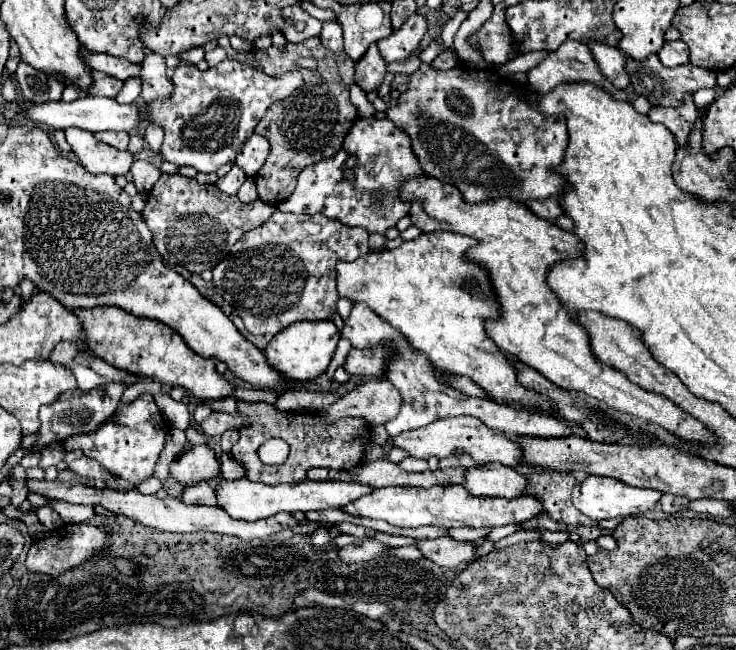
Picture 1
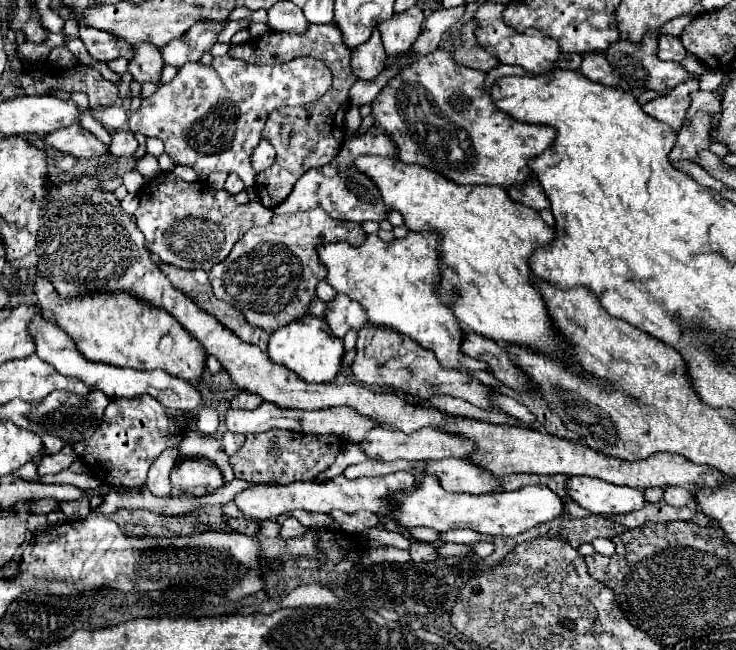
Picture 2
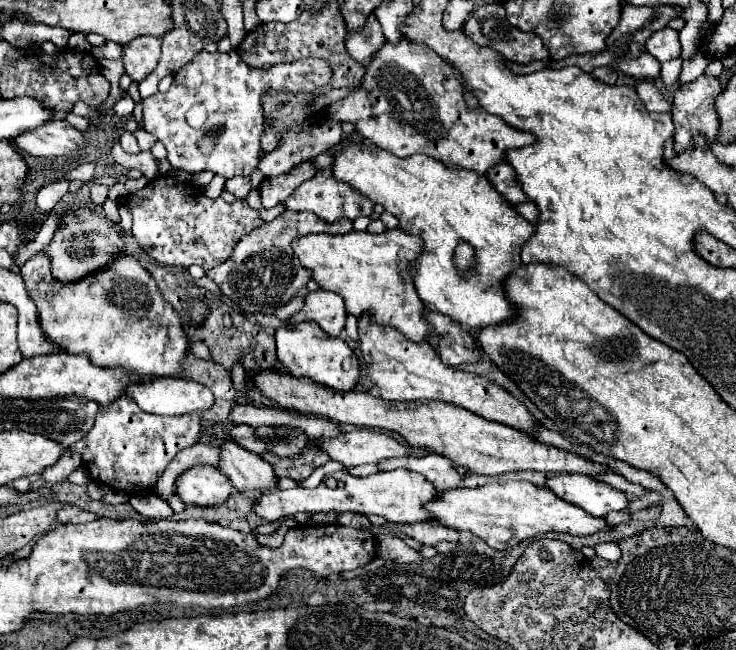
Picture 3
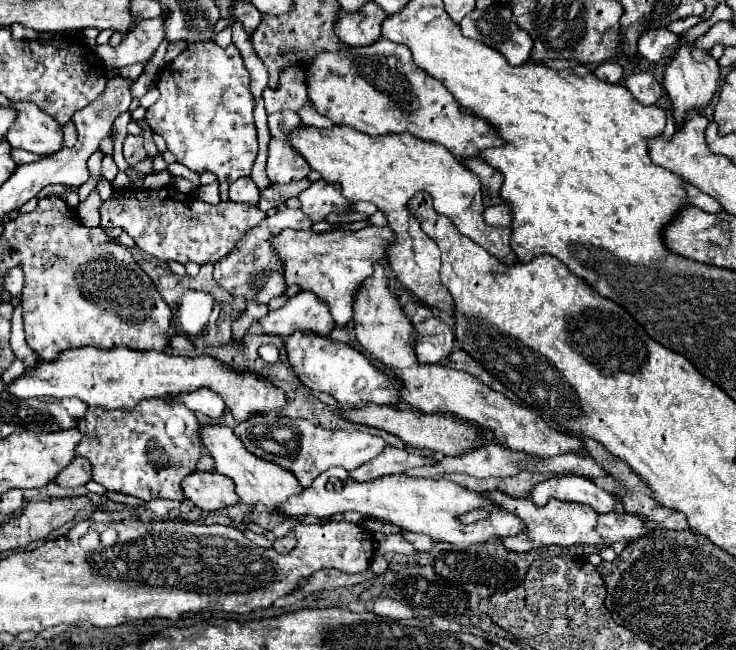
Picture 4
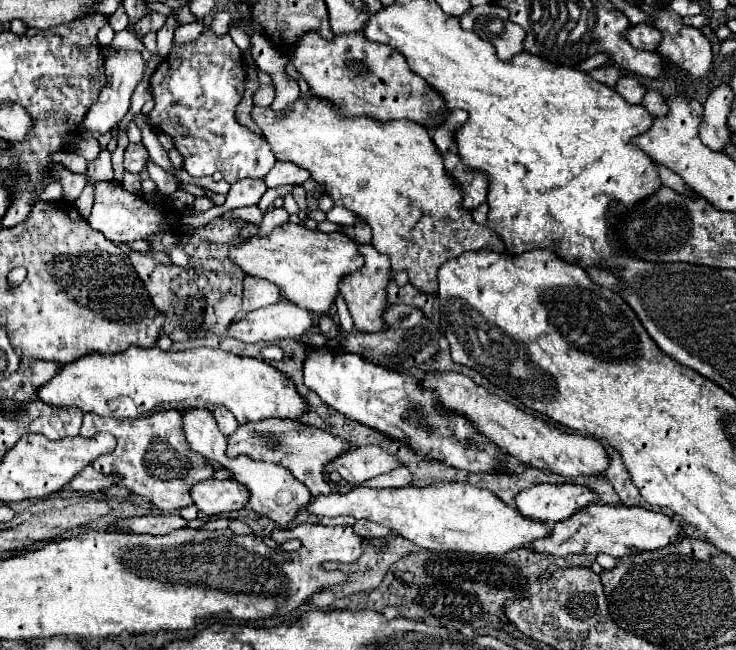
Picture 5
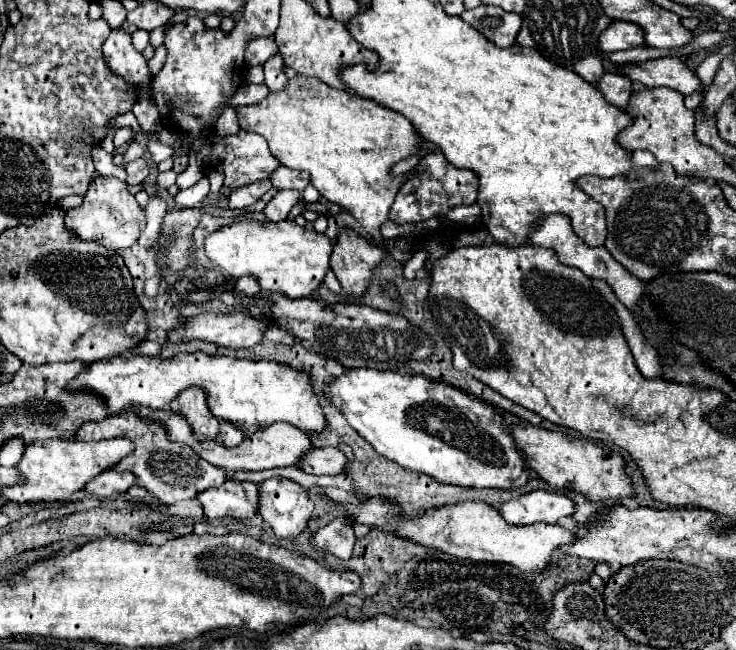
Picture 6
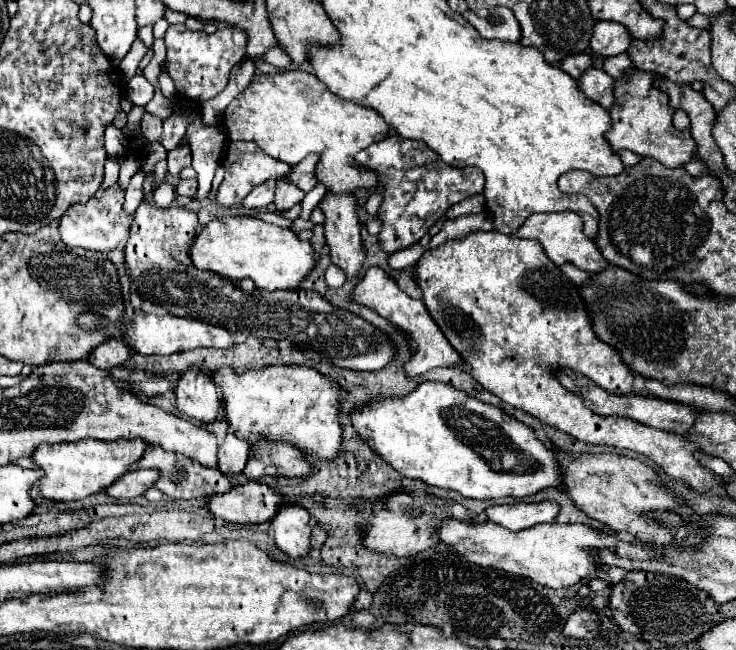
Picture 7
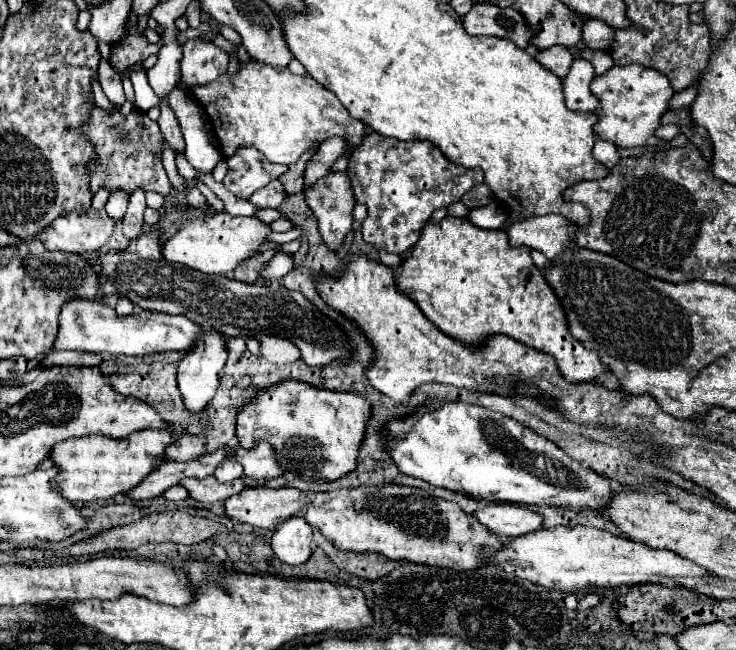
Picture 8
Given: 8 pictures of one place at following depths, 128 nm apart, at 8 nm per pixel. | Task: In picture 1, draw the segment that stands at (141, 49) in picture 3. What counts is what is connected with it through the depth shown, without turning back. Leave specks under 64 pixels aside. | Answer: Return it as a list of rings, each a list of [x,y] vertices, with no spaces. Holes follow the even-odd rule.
[[[148,52],[146,58],[140,64],[140,80],[142,80],[142,102],[152,102],[160,96],[172,94],[172,84],[166,74],[164,56],[156,56],[154,52]]]

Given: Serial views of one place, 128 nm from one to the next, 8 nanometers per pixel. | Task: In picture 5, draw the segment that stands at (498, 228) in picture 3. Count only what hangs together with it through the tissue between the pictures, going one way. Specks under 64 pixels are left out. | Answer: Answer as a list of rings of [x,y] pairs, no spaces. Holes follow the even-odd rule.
[[[298,96],[296,104],[292,104],[288,112],[274,112],[270,106],[254,106],[252,120],[260,126],[278,160],[306,168],[336,206],[348,208],[372,228],[372,246],[378,252],[390,256],[392,272],[406,270],[410,276],[410,284],[418,290],[438,294],[438,268],[448,258],[460,256],[460,252],[464,250],[506,250],[494,232],[490,232],[486,226],[476,224],[470,212],[462,208],[462,190],[444,170],[442,154],[436,150],[424,126],[412,120],[380,122],[372,116],[344,116],[342,112],[338,112],[338,108],[334,108],[332,102],[320,100],[318,96]]]

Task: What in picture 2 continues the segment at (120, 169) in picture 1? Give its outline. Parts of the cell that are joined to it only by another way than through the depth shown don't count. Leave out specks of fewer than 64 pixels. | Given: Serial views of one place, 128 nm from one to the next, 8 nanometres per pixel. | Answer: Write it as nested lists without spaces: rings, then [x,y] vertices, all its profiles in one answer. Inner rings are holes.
[[[72,124],[68,128],[46,134],[44,144],[62,154],[72,154],[76,158],[94,158],[100,164],[112,164],[108,148],[88,130],[80,128],[80,124]]]

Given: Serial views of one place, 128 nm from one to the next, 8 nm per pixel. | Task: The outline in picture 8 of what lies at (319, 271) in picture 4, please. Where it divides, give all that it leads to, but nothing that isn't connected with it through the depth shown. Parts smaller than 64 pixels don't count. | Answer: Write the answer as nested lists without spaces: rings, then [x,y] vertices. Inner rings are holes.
[[[218,212],[214,216],[198,216],[186,220],[182,228],[162,244],[162,256],[168,262],[178,262],[206,274],[232,276],[236,264],[248,260],[254,250],[266,244],[264,238],[268,234],[270,234],[268,224],[260,222],[254,216],[250,218],[230,216],[228,212]],[[276,252],[276,256],[268,264],[268,268],[260,274],[260,278],[264,278],[264,280],[278,280],[278,278],[286,276],[290,270],[292,270],[292,256],[284,254],[284,252]]]

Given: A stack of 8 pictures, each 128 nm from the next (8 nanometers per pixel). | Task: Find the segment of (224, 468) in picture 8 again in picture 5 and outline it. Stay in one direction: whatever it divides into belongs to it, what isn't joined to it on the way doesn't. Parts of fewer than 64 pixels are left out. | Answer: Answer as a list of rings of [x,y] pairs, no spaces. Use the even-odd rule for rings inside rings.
[[[218,406],[218,408],[212,410],[212,412],[214,412],[214,418],[216,418],[222,434],[224,434],[224,436],[232,436],[232,432],[238,428],[238,422],[236,422],[236,418],[232,416],[232,412],[228,412],[228,410],[222,408],[222,406]]]

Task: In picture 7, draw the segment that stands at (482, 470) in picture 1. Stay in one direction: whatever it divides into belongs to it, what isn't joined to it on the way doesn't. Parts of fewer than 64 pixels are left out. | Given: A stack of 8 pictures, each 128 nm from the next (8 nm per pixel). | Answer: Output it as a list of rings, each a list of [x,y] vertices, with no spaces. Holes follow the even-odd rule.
[[[260,440],[252,446],[252,454],[248,460],[248,478],[260,480],[264,476],[286,476],[286,478],[304,478],[312,468],[306,462],[304,454],[284,442],[268,442]]]

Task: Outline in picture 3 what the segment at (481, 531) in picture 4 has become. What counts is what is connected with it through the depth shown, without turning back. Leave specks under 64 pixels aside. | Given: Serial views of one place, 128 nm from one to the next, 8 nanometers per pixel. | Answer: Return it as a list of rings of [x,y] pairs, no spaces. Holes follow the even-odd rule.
[[[404,468],[400,470],[392,470],[392,472],[376,472],[364,478],[356,478],[352,474],[348,474],[346,470],[334,472],[332,474],[334,480],[342,480],[344,488],[334,488],[330,490],[324,482],[316,488],[304,488],[304,486],[296,486],[292,490],[282,490],[270,496],[262,496],[256,506],[254,512],[264,518],[266,522],[274,522],[282,516],[292,516],[296,512],[358,512],[358,514],[376,514],[386,518],[388,522],[400,522],[400,524],[416,524],[416,522],[434,522],[436,518],[426,512],[426,504],[430,500],[438,498],[438,490],[436,486],[432,486],[432,482],[428,482],[424,476],[416,474],[416,472],[408,472]]]

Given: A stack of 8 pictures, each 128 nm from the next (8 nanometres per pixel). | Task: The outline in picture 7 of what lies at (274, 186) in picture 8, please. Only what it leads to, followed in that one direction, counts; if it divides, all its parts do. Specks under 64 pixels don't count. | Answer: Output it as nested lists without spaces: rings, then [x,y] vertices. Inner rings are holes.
[[[268,180],[260,186],[256,186],[242,202],[244,208],[262,208],[262,206],[268,206],[274,202],[274,186],[276,186],[276,180]]]

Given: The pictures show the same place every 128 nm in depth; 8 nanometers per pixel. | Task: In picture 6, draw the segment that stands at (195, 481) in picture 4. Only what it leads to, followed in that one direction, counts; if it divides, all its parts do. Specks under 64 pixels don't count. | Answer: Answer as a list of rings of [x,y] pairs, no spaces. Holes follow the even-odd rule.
[[[226,480],[218,488],[198,494],[208,520],[214,518],[252,518],[258,514],[258,486],[252,482]]]

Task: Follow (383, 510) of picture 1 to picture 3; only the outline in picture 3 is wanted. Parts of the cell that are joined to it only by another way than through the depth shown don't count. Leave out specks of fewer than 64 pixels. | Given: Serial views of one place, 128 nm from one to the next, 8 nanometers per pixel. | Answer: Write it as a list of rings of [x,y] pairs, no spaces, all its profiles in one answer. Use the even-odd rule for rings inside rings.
[[[524,480],[488,482],[482,488],[454,488],[442,492],[438,500],[426,506],[426,510],[432,512],[442,526],[448,526],[452,530],[468,530],[496,550],[514,548],[524,540],[532,540],[548,532],[590,536],[612,528],[604,518],[588,516],[588,512],[560,500],[548,488],[538,488],[532,482]]]

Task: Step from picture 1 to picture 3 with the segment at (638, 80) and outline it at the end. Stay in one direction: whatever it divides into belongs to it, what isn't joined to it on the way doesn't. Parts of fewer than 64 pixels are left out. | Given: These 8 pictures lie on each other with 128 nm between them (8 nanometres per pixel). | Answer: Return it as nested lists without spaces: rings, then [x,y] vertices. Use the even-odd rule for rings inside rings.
[[[622,2],[622,18],[620,24],[610,32],[608,40],[606,40],[606,50],[600,54],[584,54],[584,56],[568,56],[560,62],[554,62],[552,68],[564,68],[564,66],[578,66],[584,72],[592,72],[596,66],[610,66],[616,72],[622,72],[626,76],[632,76],[634,80],[652,80],[654,76],[660,74],[660,62],[656,58],[652,58],[646,48],[644,42],[656,32],[662,30],[664,26],[668,26],[670,20],[680,18],[680,8],[672,8],[668,4],[662,6],[632,6]]]

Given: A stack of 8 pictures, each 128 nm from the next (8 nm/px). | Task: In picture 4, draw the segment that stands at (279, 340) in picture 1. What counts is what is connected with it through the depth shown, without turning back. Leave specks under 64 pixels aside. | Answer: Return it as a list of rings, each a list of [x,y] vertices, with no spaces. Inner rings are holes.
[[[294,332],[286,340],[288,360],[304,386],[310,390],[330,394],[340,406],[362,408],[366,404],[386,404],[398,406],[402,382],[390,380],[382,370],[378,370],[364,354],[348,344],[332,342],[330,338],[316,336],[312,332]]]

